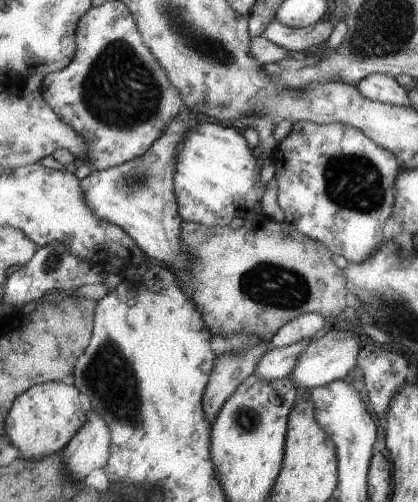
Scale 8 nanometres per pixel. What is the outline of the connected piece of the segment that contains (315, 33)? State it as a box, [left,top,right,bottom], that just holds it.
[261,19,335,53]

